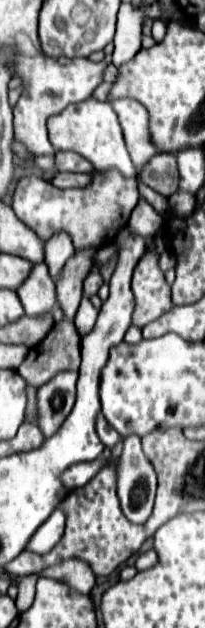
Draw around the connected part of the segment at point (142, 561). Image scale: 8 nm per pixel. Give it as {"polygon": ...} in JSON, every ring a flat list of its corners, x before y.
{"polygon":[[147,550,147,552,139,554,135,566,137,566,137,570,147,570,147,568,155,566,155,562,157,562,157,554,155,554,155,550]]}

